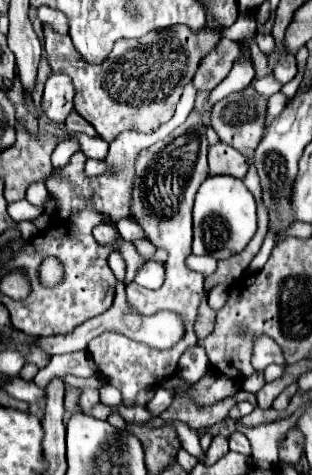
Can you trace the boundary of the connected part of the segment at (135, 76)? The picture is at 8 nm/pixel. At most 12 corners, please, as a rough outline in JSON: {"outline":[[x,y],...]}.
{"outline":[[44,26],[50,68],[106,142],[168,122],[218,44],[186,26],[120,40],[104,64]]}

